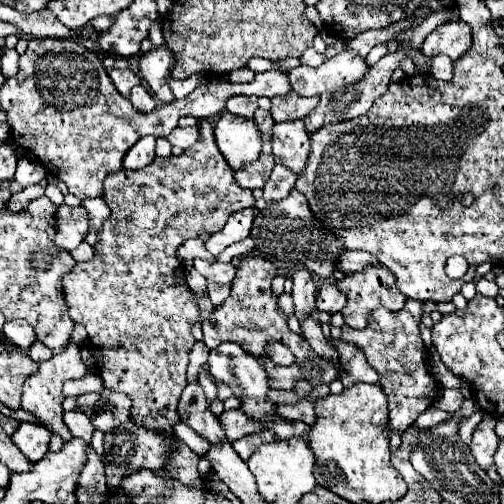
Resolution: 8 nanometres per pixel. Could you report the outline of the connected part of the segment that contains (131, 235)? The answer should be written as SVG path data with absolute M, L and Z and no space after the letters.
M202 119L198 127L198 145L182 151L182 155L168 159L156 157L152 165L140 171L122 169L120 173L108 175L108 181L104 181L104 201L112 213L100 229L100 245L96 245L94 259L76 263L76 267L62 277L68 315L74 323L86 327L104 385L132 399L130 419L136 425L168 433L170 437L174 437L172 427L180 421L176 407L186 387L188 353L196 343L192 327L198 321L198 307L186 285L184 267L176 257L176 249L202 231L220 231L234 211L254 205L252 191L236 183L234 171L218 151L212 125Z

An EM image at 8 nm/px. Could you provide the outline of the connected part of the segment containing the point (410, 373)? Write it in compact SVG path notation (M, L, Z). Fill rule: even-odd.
M408 299L404 309L400 311L388 311L384 307L374 309L364 329L352 329L348 325L342 327L342 339L356 345L366 355L368 365L374 367L380 375L380 387L388 395L388 429L400 435L416 421L418 415L422 415L428 407L434 405L438 391L438 383L430 371L428 353L418 329L420 317L422 303Z

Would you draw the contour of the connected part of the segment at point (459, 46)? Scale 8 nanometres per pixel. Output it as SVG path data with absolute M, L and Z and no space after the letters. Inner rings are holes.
M454 21L454 23L444 23L444 25L436 27L436 29L424 39L420 51L422 51L424 55L428 55L428 57L434 57L434 55L444 53L444 55L448 55L452 61L458 61L458 59L470 49L470 45L472 45L472 31L470 31L470 27L468 27L464 21Z

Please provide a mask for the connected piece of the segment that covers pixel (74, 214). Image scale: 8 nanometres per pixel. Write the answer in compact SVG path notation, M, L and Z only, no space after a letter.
M60 205L56 211L58 219L58 233L54 237L54 243L62 249L76 249L86 233L88 233L88 213L84 207L68 207Z

